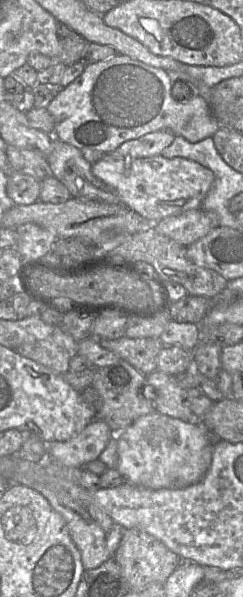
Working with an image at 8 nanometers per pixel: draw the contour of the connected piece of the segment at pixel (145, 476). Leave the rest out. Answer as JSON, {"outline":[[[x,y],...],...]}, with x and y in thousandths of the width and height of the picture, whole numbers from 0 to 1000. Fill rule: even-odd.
{"outline":[[[654,690],[572,698],[481,725],[481,734],[481,787],[523,807],[613,819],[741,819],[827,806],[864,784],[885,739],[827,707],[757,705]]]}

